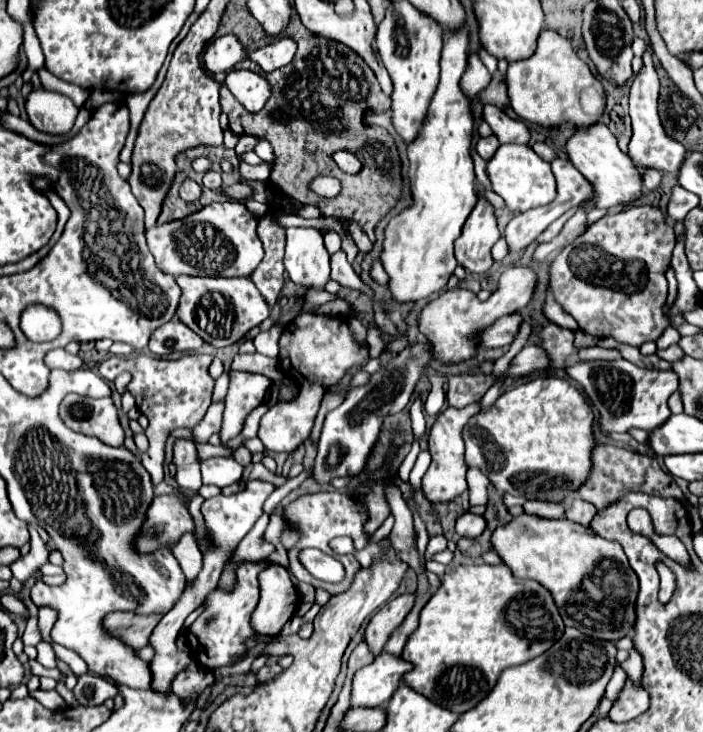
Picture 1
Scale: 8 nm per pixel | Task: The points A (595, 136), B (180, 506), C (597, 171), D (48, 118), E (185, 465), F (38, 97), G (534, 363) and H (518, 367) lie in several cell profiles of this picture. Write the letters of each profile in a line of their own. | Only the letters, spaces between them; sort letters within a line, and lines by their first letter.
A C
B
D F
E
G H

